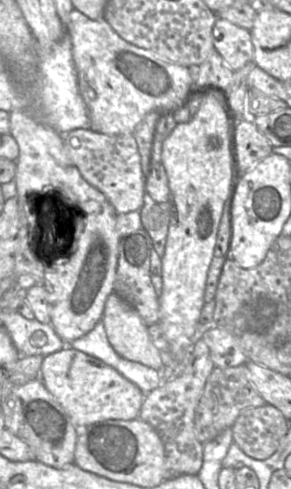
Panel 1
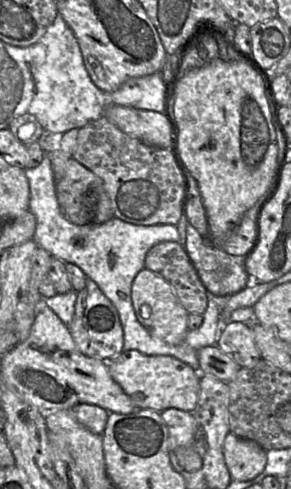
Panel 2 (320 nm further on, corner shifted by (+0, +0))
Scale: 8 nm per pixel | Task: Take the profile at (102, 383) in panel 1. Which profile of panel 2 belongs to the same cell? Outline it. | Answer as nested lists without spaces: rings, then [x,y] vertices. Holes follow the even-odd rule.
[[[127,350],[106,363],[111,377],[138,409],[162,412],[168,408],[176,408],[187,411],[193,410],[197,405],[201,373],[173,356],[149,356],[137,350]]]

